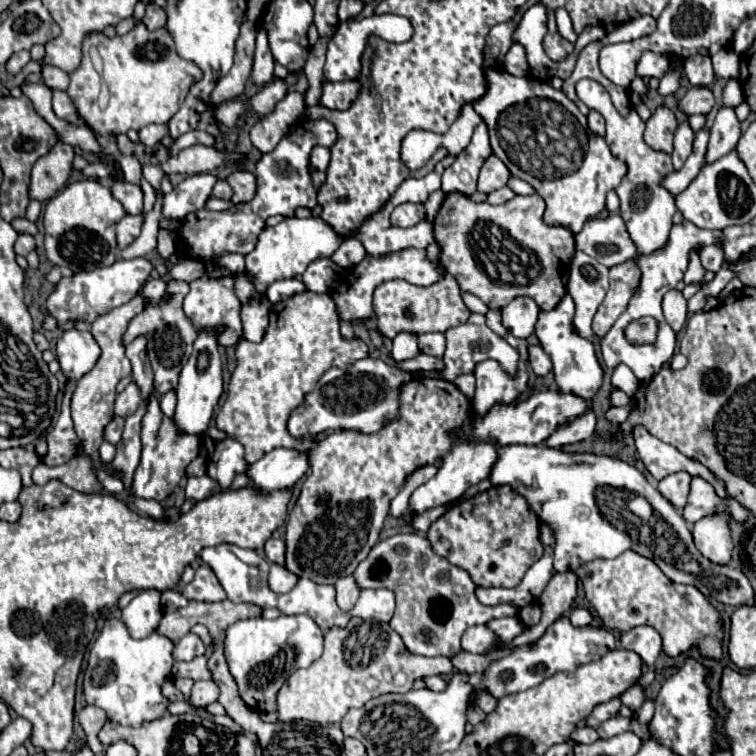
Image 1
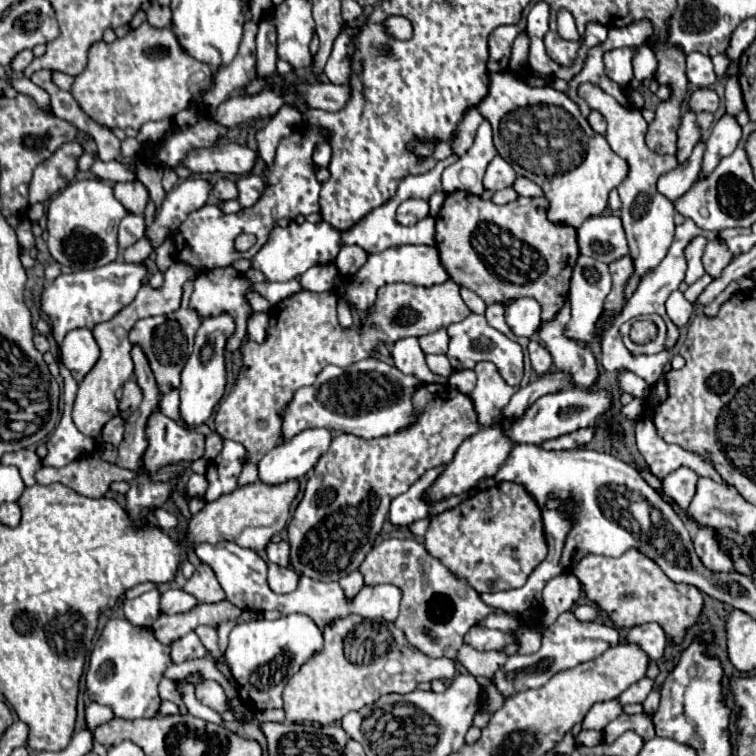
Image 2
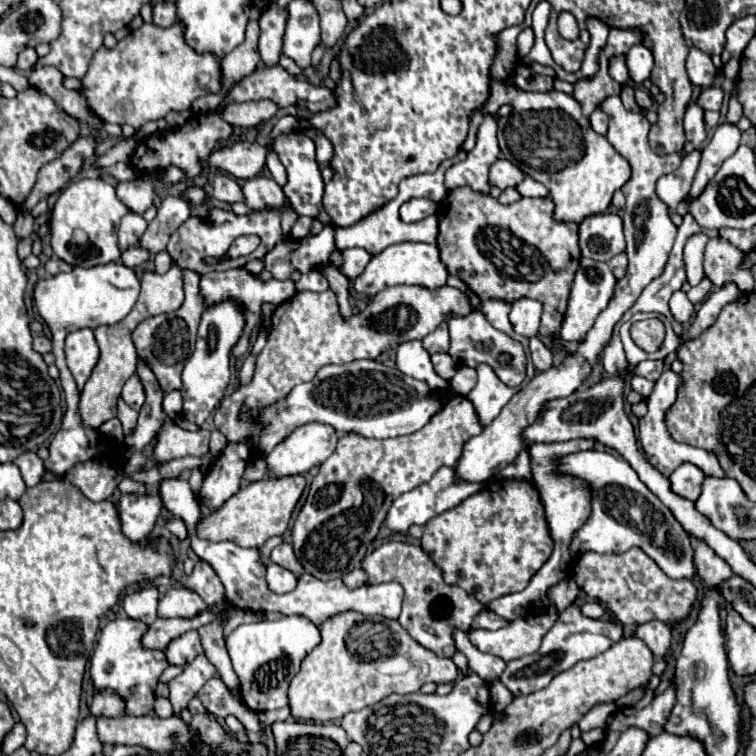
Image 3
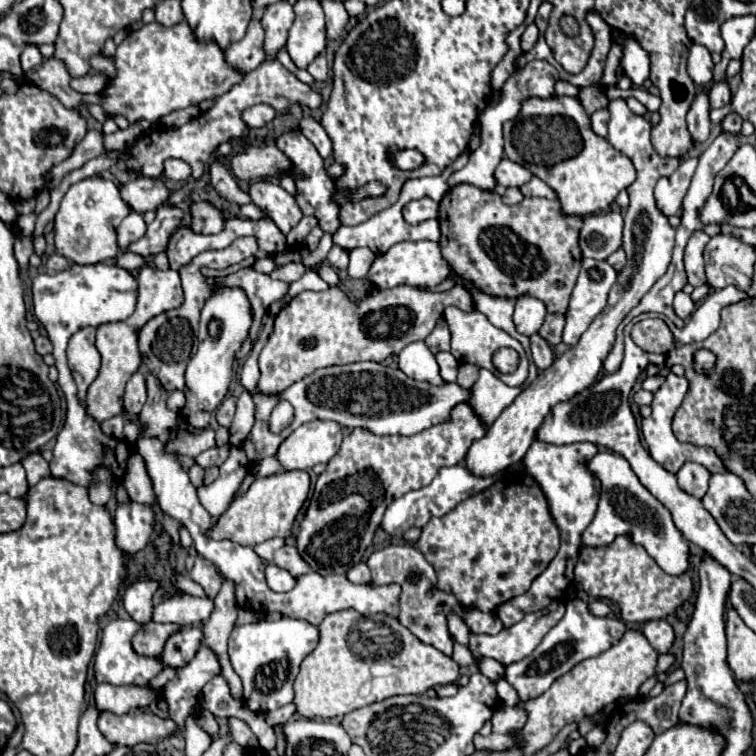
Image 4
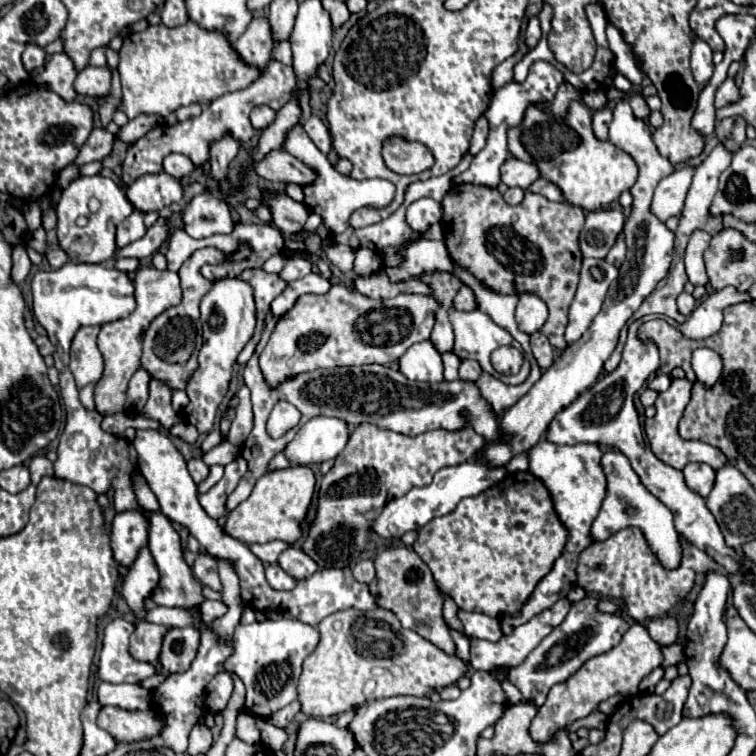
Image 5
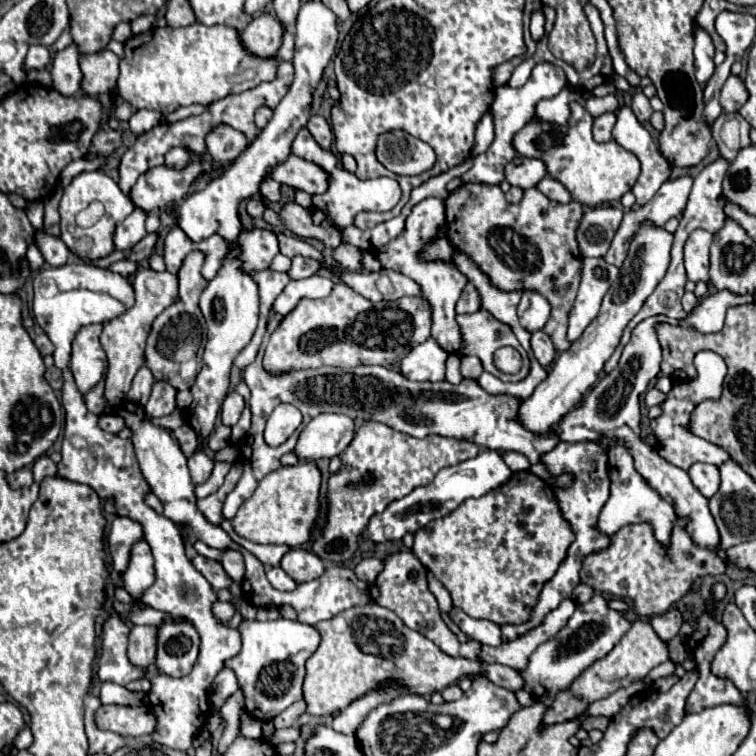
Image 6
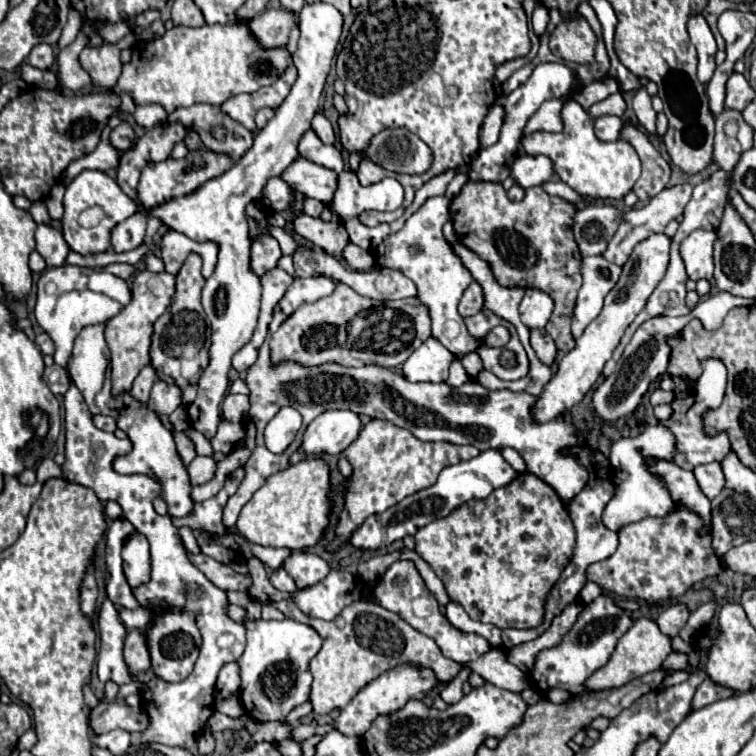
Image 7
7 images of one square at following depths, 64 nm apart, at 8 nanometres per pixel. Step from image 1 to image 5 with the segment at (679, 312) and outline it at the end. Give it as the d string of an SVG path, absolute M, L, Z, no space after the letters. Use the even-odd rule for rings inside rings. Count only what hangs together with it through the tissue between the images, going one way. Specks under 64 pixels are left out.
M682 292L682 294L678 296L678 310L680 310L684 316L688 316L688 314L694 310L694 306L696 306L696 300L694 300L692 294Z

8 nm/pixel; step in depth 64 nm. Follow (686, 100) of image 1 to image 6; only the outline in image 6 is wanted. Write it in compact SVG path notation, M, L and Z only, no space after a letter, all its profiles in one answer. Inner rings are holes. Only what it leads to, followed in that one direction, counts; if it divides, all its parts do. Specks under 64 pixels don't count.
M730 76L726 80L726 84L722 86L722 96L720 96L720 104L724 108L724 112L738 112L748 100L748 90L744 88L744 80L740 76Z

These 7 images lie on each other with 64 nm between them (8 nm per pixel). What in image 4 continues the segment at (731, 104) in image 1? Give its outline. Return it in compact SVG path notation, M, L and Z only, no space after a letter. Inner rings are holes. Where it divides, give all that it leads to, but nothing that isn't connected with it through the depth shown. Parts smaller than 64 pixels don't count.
M728 114L728 116L722 120L722 130L728 132L728 134L734 134L734 136L740 136L742 118L740 118L738 114Z

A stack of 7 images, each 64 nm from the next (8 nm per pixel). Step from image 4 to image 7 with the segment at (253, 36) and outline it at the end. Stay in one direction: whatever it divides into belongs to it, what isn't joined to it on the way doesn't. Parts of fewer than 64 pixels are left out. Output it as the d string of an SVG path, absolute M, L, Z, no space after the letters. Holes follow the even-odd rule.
M268 8L260 16L254 16L248 22L256 40L266 48L284 46L288 42L294 24L296 24L296 14L284 12L284 8Z

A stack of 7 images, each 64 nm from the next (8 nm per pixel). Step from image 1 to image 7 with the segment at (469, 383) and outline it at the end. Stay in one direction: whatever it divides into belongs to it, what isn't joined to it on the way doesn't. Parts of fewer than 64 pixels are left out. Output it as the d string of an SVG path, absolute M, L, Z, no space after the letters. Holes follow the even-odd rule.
M476 352L464 354L464 356L460 358L460 362L462 362L462 366L466 368L466 372L468 372L470 378L476 378L476 376L482 372L482 360L480 360L480 356L478 356Z

